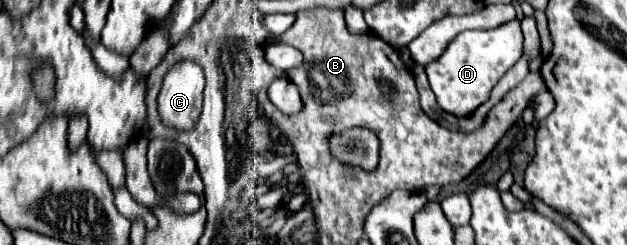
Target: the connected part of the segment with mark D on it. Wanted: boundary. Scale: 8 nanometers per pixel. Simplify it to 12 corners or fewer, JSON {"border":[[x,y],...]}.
{"border":[[521,21],[459,33],[425,67],[441,109],[469,115],[523,53]]}

